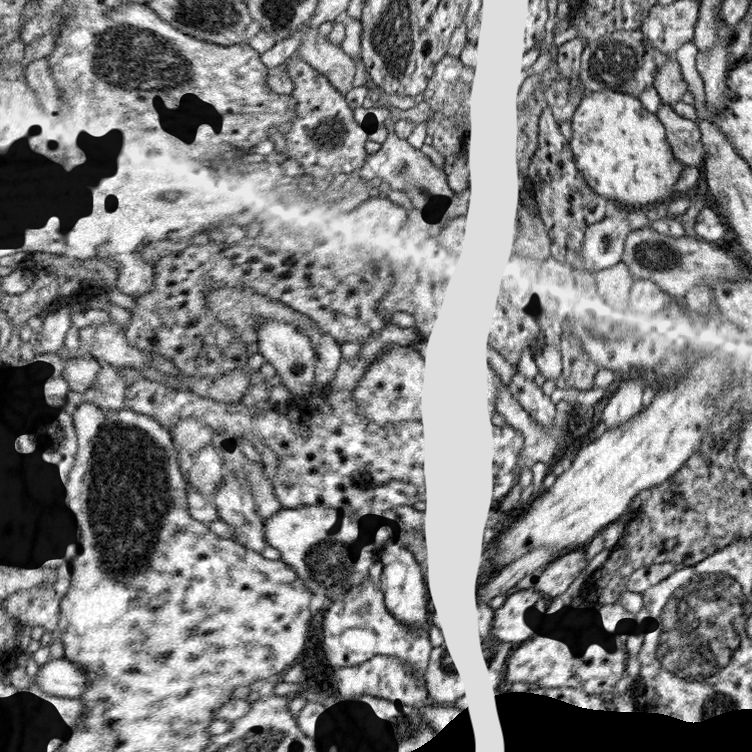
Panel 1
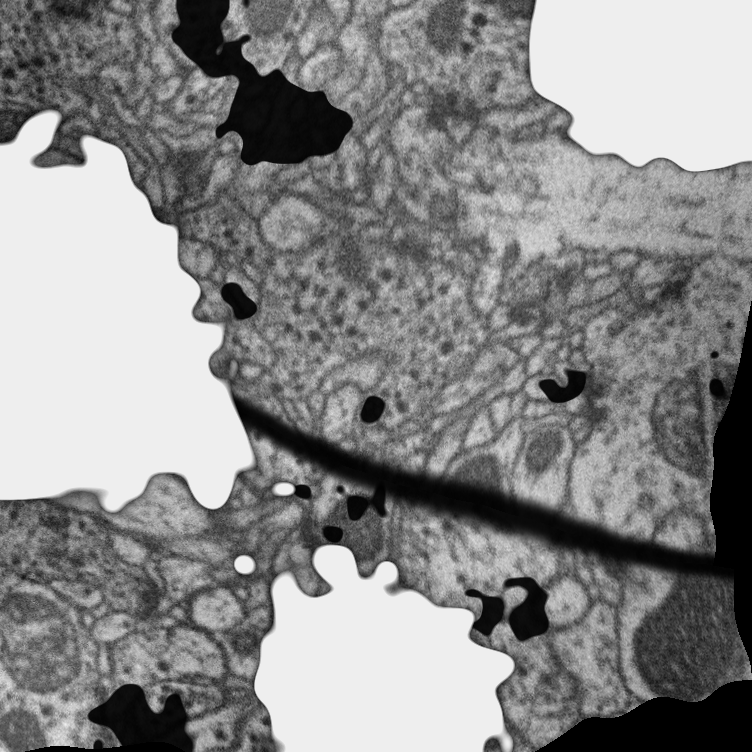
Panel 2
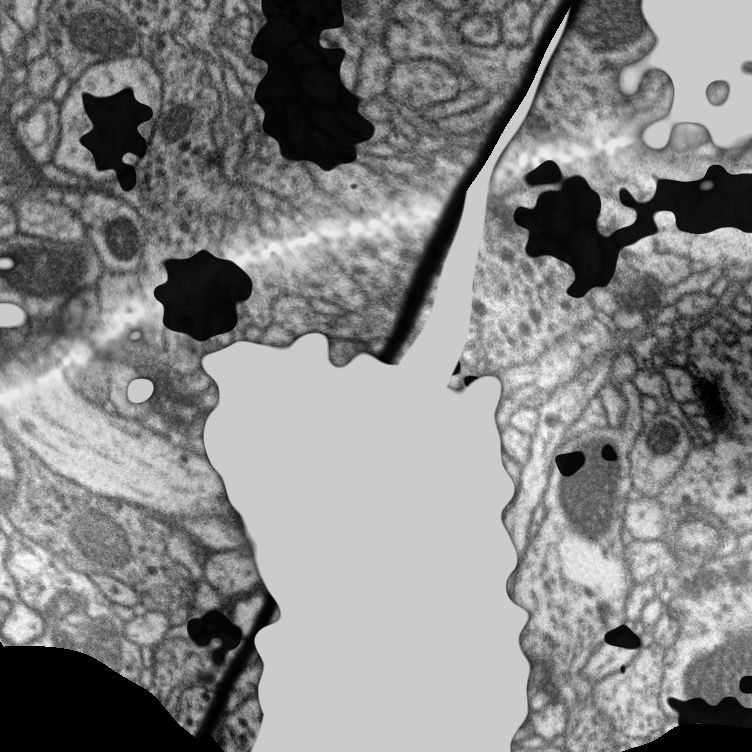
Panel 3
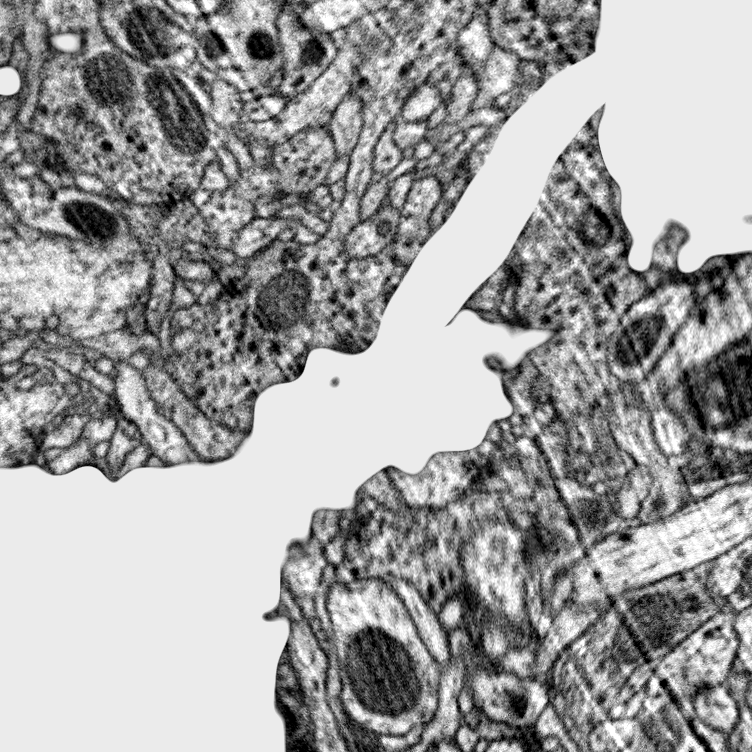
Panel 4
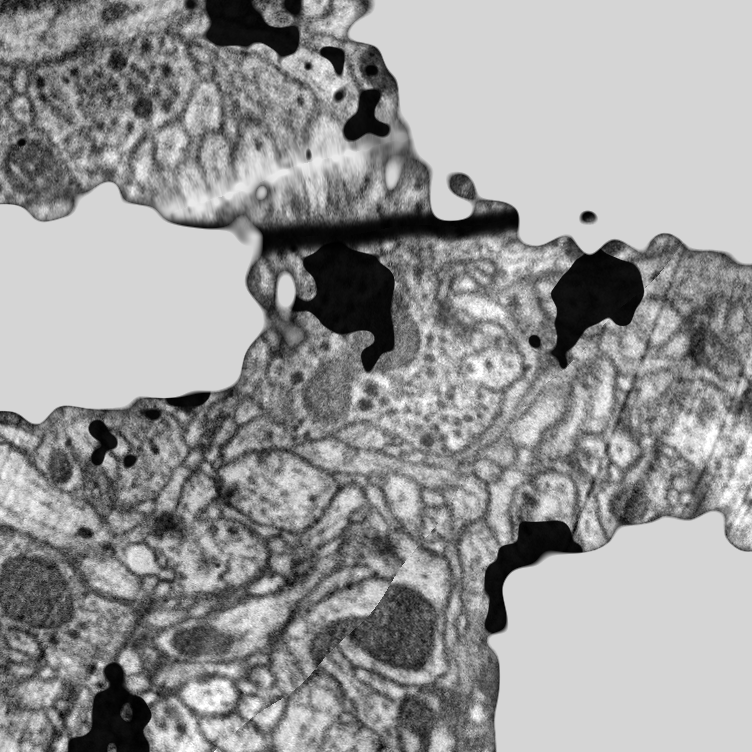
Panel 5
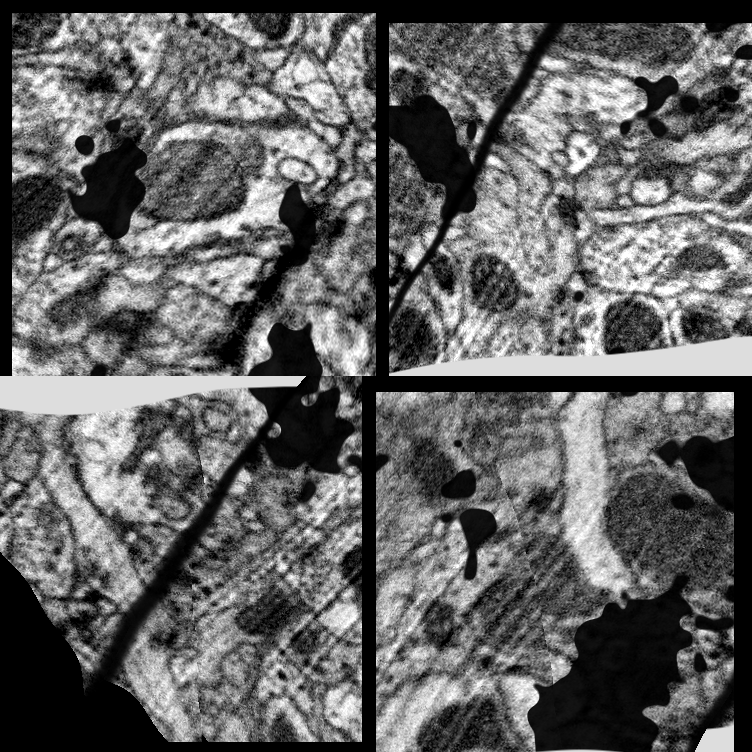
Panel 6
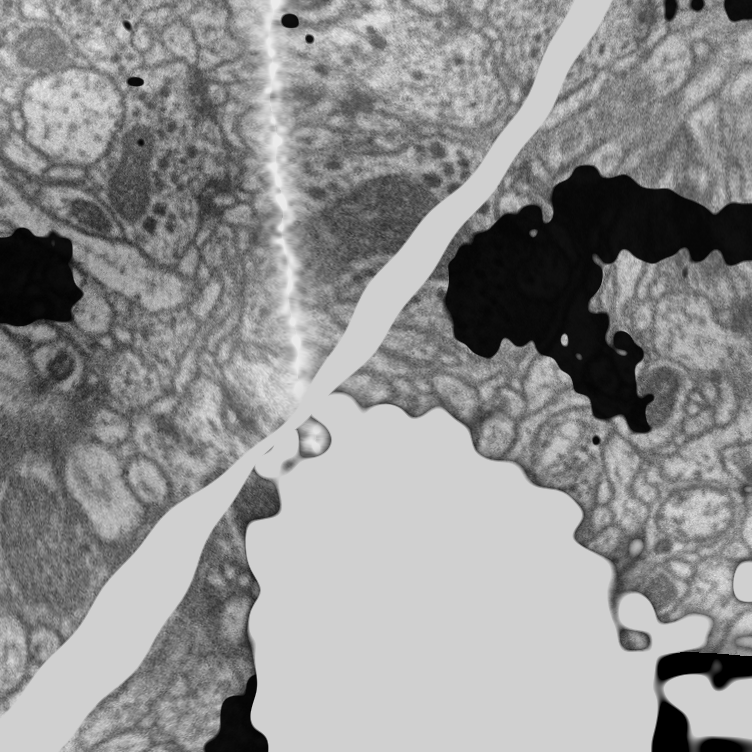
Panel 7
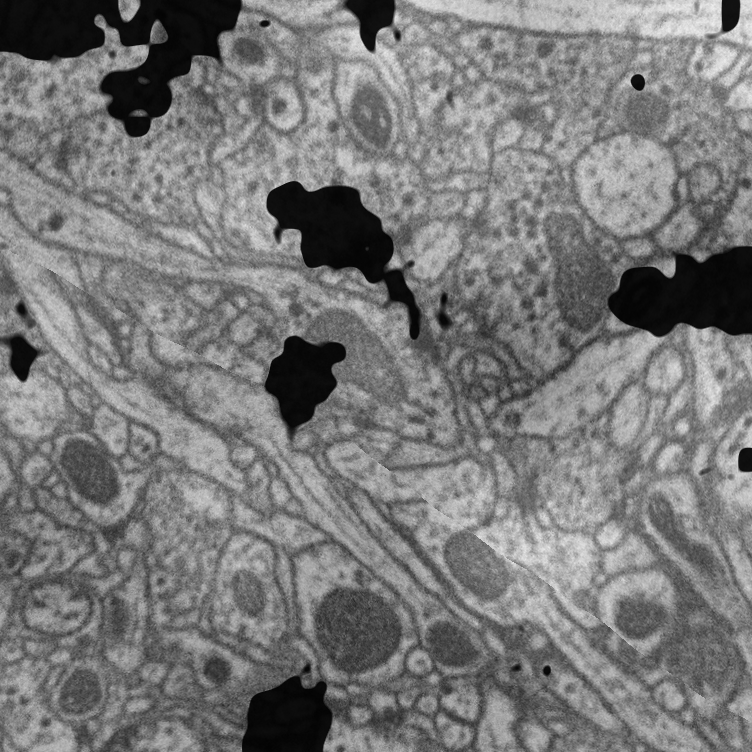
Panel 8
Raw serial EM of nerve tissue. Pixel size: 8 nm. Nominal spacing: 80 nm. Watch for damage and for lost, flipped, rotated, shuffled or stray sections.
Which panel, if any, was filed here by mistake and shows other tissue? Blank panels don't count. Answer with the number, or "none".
6

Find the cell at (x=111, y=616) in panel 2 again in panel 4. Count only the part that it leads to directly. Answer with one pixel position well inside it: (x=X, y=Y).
(x=613, y=738)

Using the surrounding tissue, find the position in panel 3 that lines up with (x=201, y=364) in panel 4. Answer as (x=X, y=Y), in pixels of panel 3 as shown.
(x=544, y=301)

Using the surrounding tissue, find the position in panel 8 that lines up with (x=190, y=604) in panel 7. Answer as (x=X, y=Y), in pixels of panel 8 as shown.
(x=578, y=644)

